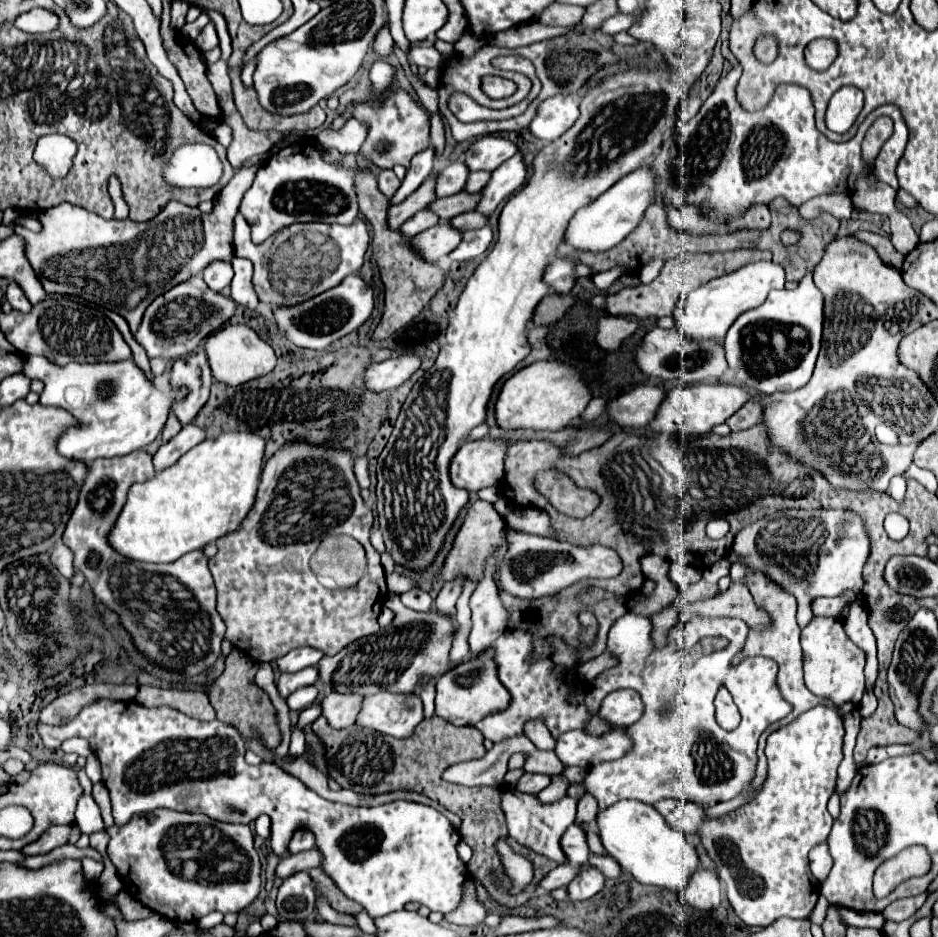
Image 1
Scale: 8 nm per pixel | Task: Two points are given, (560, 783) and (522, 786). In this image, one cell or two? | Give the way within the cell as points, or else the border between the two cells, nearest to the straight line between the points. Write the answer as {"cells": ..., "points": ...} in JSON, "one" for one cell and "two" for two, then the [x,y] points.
{"cells":"two","points":[[537,795],[541,791],[544,791],[551,784],[551,776]]}

